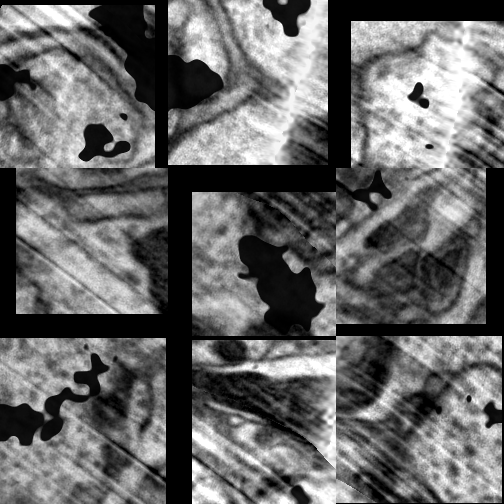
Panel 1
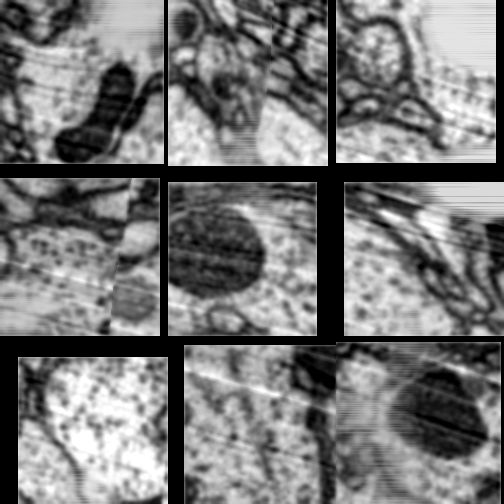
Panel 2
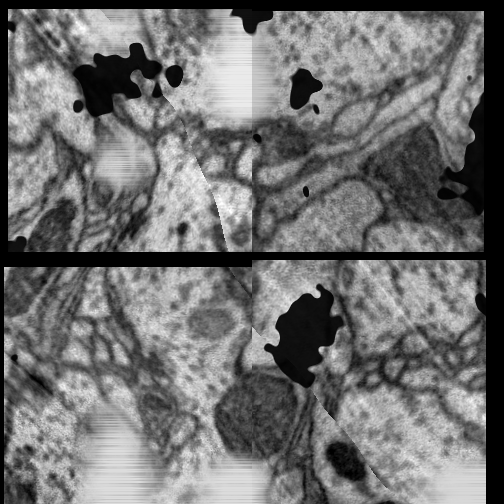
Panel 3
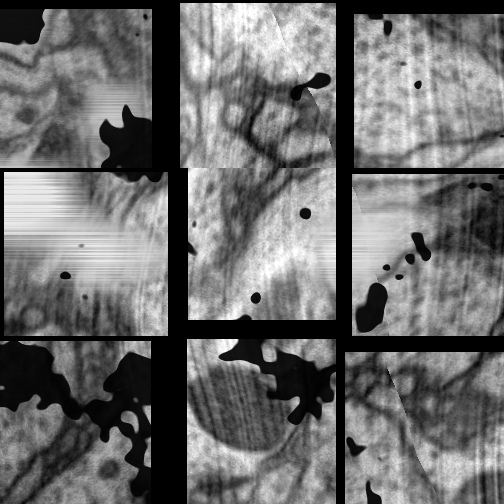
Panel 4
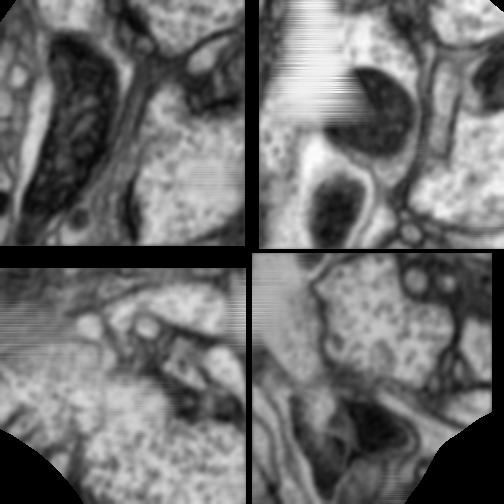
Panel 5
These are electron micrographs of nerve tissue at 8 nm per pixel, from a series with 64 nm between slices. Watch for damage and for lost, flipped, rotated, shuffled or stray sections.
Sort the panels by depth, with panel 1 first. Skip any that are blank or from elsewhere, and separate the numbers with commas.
1, 5, 4, 3, 2

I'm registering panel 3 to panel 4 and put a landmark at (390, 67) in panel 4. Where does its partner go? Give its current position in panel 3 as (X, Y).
(301, 39)

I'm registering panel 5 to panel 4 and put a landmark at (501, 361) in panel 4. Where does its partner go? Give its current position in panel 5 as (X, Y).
(473, 355)

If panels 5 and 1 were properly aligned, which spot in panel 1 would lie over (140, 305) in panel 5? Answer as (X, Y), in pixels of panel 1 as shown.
(191, 4)

